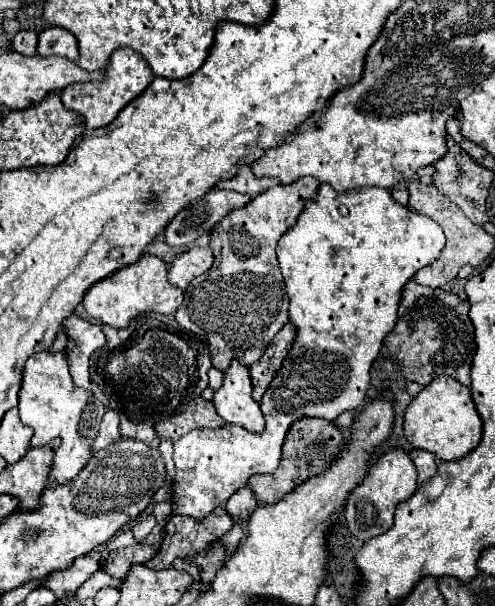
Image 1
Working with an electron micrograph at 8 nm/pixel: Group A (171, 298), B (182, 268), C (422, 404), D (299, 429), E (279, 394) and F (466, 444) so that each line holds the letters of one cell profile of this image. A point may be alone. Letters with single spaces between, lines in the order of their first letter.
A
B
C F
D
E

